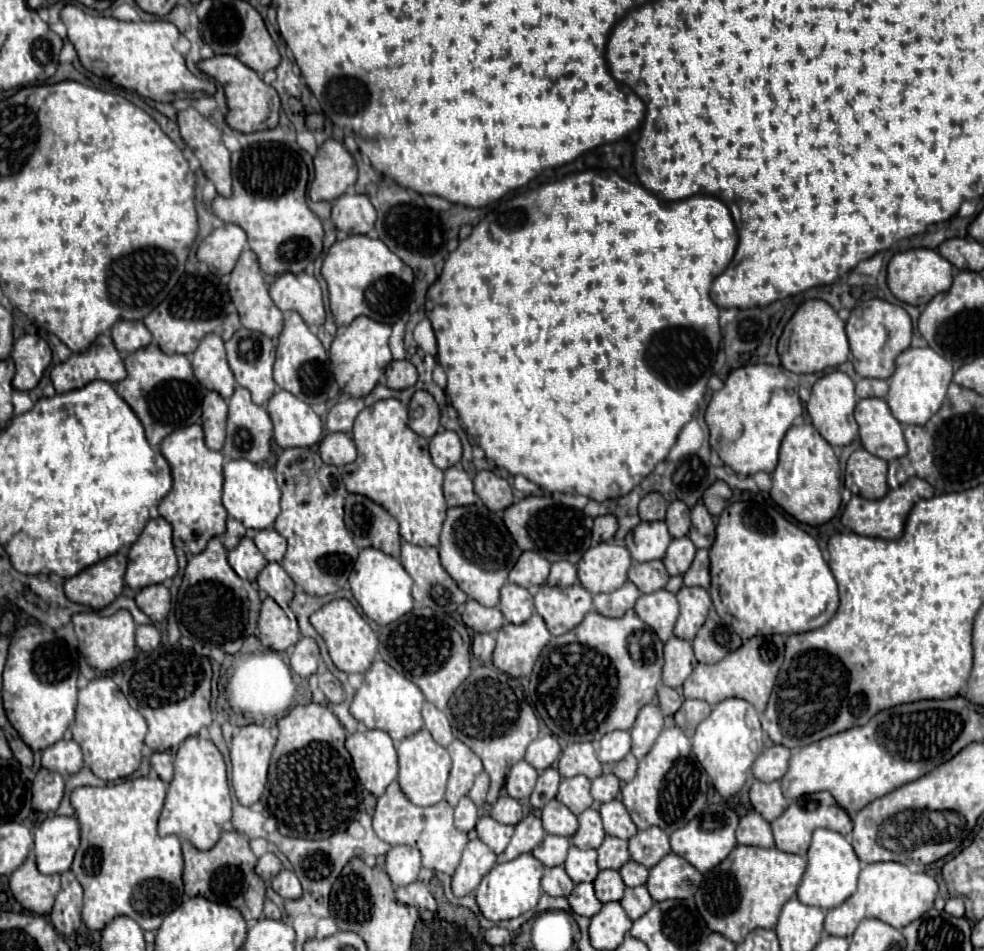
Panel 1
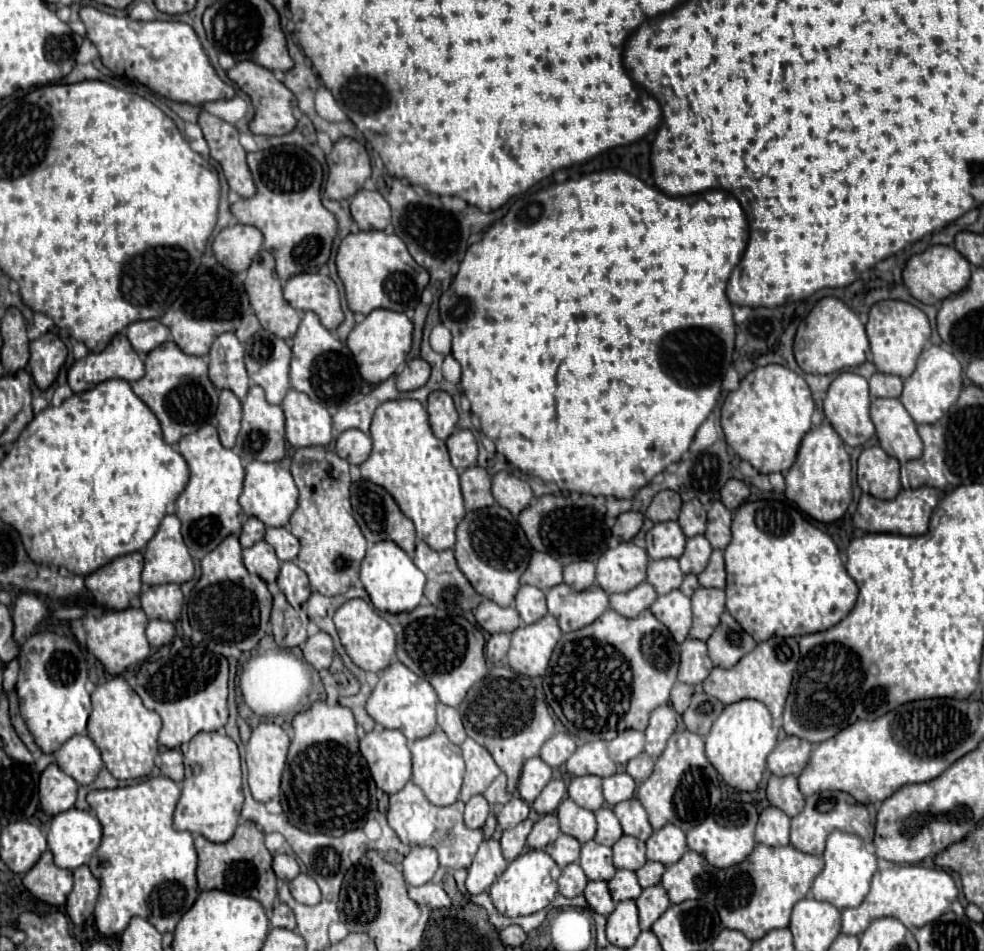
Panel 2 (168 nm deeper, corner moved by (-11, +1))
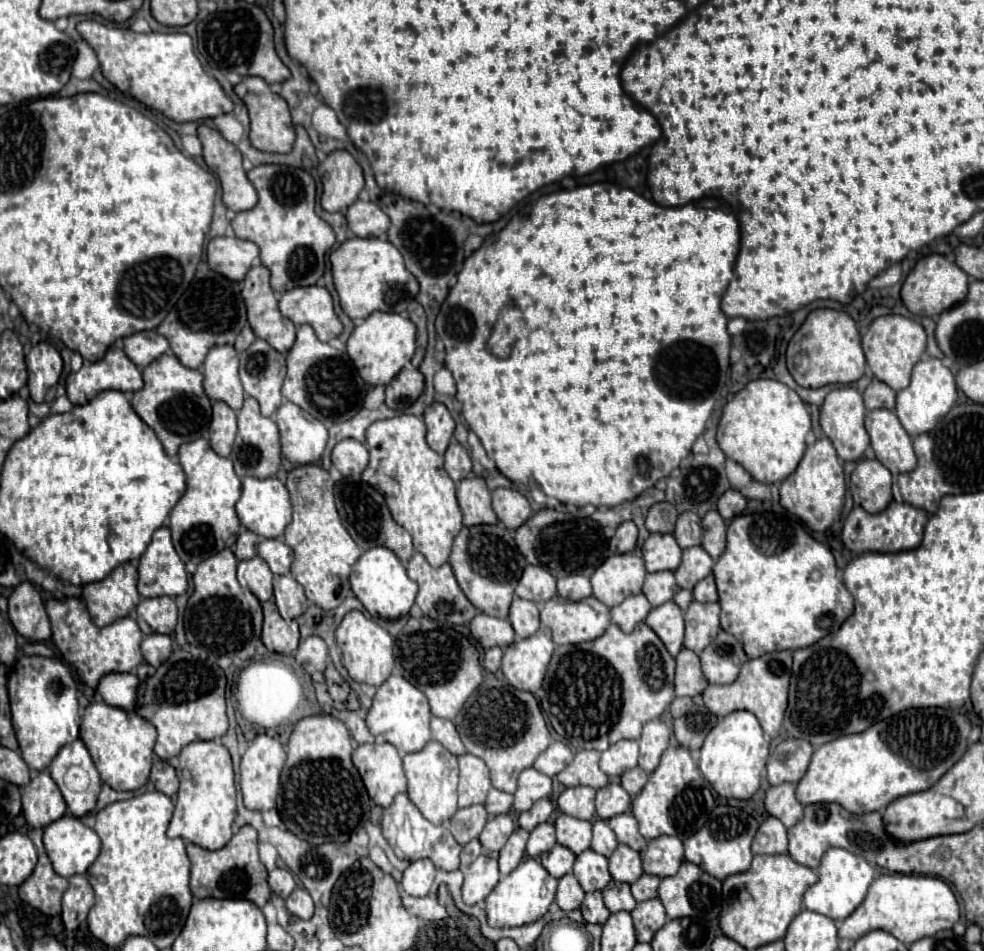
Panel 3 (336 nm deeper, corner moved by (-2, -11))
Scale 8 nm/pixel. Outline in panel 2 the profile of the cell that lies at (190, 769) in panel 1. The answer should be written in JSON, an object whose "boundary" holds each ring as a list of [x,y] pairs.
{"boundary":[[[217,731],[197,733],[185,753],[185,779],[181,783],[181,799],[175,809],[173,827],[203,835],[213,843],[225,843],[239,823],[241,807],[241,763],[235,741]]]}

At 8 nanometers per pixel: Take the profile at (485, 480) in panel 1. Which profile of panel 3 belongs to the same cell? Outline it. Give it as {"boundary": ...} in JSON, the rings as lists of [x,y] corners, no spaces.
{"boundary":[[[494,489],[492,507],[508,529],[518,529],[532,515],[528,499],[514,489]]]}

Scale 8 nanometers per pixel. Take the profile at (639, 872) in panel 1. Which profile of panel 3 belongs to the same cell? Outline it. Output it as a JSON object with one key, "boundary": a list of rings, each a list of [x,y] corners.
{"boundary":[[[642,875],[634,885],[632,885],[632,895],[636,901],[646,901],[646,899],[654,899],[658,895],[658,885],[660,879],[656,875]]]}

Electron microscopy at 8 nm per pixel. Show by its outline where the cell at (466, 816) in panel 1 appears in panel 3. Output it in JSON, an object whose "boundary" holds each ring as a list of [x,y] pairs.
{"boundary":[[[470,805],[458,809],[456,815],[450,819],[450,833],[460,845],[466,845],[468,841],[476,839],[482,833],[486,821],[488,821],[488,813],[484,805]]]}

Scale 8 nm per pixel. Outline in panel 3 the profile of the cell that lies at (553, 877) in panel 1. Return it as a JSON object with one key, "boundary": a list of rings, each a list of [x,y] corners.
{"boundary":[[[568,873],[564,877],[558,879],[558,893],[556,893],[556,903],[562,911],[572,911],[572,909],[580,909],[584,899],[584,891],[578,883],[578,879]]]}

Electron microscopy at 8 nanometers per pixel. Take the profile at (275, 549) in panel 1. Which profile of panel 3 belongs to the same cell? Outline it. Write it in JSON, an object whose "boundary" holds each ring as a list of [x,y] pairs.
{"boundary":[[[262,539],[258,545],[258,555],[270,565],[274,575],[290,573],[294,551],[286,547],[282,539]]]}

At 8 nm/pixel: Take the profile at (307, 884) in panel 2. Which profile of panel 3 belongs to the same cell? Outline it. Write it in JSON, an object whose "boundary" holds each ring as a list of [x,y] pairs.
{"boundary":[[[294,889],[286,899],[286,909],[298,919],[310,919],[314,915],[314,903],[306,889]]]}

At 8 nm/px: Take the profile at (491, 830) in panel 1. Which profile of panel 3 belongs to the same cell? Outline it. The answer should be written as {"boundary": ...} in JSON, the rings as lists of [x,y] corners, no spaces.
{"boundary":[[[516,829],[510,839],[506,841],[506,845],[500,851],[500,873],[508,875],[510,871],[514,871],[518,867],[518,863],[524,859],[524,847],[528,841],[528,833],[524,829]]]}

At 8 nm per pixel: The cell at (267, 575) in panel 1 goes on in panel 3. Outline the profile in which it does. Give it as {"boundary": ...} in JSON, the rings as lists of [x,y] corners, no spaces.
{"boundary":[[[278,575],[274,579],[274,597],[278,611],[286,621],[300,617],[308,607],[304,587],[292,575]]]}

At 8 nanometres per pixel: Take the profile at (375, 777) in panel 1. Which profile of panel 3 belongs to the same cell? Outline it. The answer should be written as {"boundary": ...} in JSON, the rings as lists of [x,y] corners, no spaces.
{"boundary":[[[390,743],[360,745],[352,761],[362,775],[368,795],[382,807],[390,807],[398,793],[406,793],[406,775],[400,753]]]}

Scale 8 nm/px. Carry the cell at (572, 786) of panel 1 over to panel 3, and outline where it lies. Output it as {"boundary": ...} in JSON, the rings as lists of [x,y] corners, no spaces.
{"boundary":[[[570,787],[558,797],[558,807],[562,813],[576,819],[592,819],[594,817],[594,797],[596,791],[592,787]]]}

